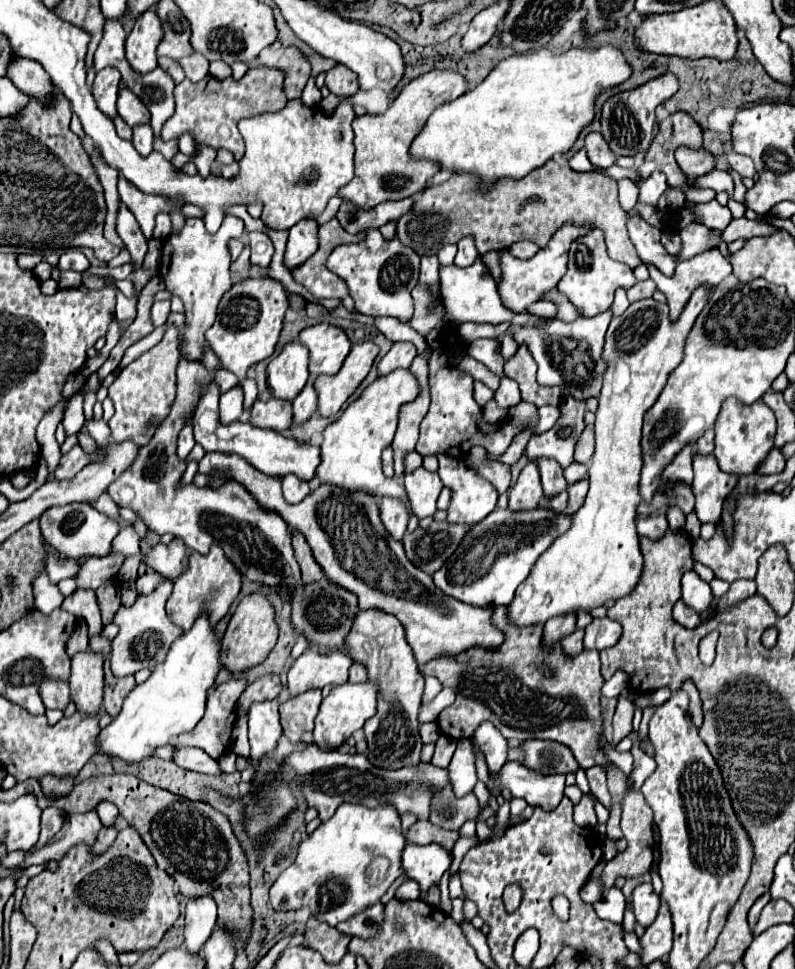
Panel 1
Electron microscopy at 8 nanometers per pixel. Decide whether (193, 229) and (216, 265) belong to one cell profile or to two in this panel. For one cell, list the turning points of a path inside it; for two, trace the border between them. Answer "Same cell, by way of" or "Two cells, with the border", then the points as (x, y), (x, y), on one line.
Same cell, by way of (198, 248)

